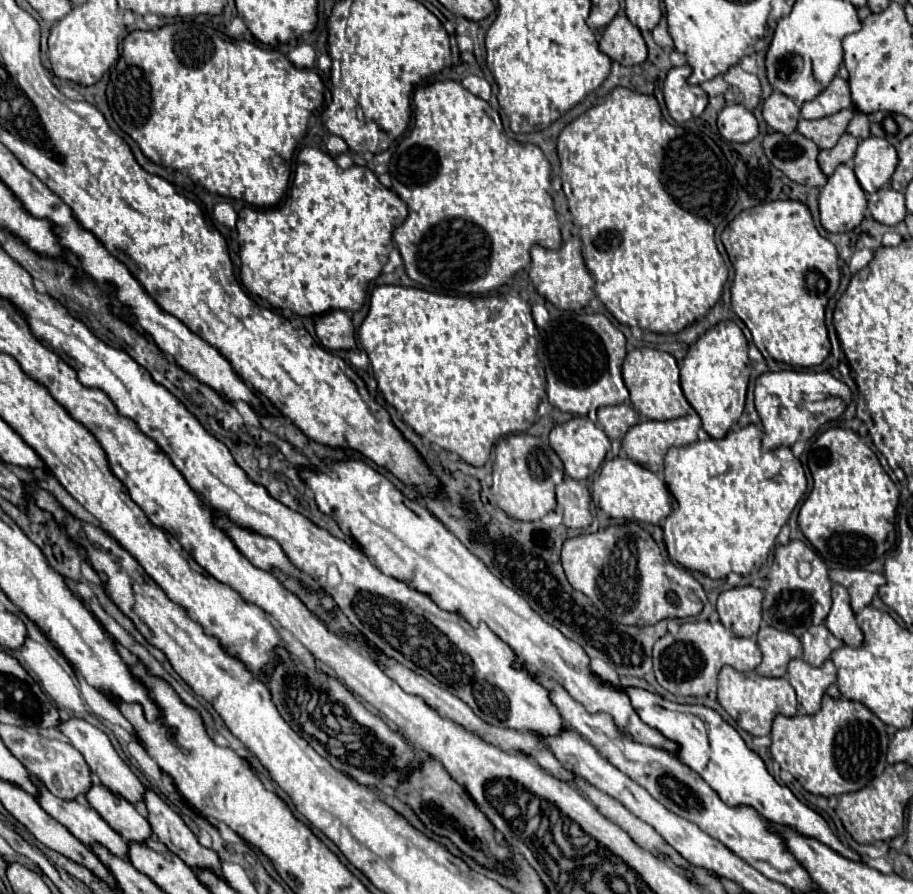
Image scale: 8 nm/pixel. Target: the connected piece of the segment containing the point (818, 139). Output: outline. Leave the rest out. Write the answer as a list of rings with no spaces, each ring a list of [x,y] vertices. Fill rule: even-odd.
[[[839,111],[835,115],[813,119],[813,121],[801,119],[797,131],[807,139],[815,141],[819,149],[831,149],[845,133],[851,117],[853,117],[853,111]]]

